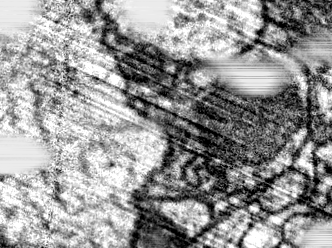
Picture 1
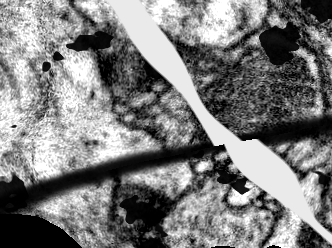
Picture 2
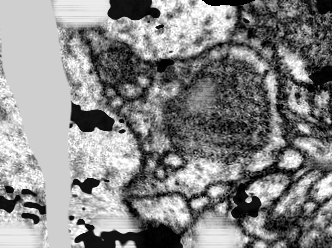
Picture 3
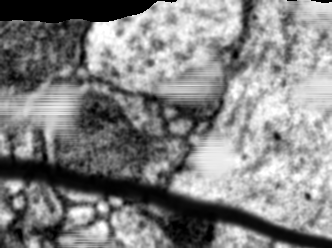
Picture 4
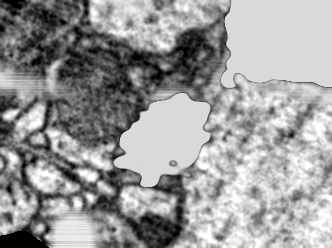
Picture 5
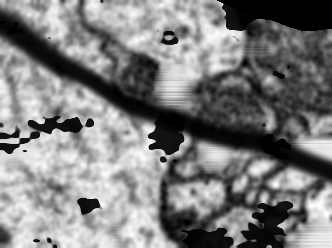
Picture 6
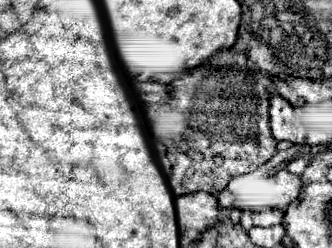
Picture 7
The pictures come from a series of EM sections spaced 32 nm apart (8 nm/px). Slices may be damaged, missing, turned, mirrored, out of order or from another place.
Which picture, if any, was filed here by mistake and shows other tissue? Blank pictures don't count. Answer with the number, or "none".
none

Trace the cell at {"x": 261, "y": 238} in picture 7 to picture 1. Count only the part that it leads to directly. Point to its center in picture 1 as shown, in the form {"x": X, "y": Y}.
{"x": 261, "y": 238}

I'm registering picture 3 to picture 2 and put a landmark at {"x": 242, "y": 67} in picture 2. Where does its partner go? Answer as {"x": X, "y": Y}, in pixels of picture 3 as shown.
{"x": 204, "y": 80}

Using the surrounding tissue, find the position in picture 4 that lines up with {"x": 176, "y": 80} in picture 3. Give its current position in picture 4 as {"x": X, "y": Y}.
{"x": 139, "y": 114}

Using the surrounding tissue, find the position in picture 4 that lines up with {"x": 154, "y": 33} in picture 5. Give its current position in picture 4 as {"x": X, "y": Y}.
{"x": 151, "y": 77}

